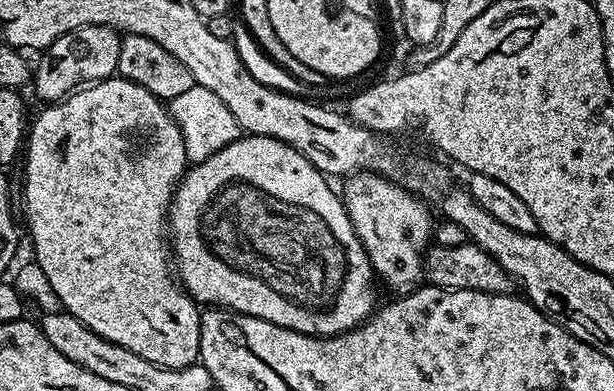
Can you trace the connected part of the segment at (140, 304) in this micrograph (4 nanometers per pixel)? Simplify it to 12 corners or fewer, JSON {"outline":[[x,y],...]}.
{"outline":[[113,75],[22,149],[31,256],[61,310],[197,364],[170,260],[189,168],[169,106]]}

